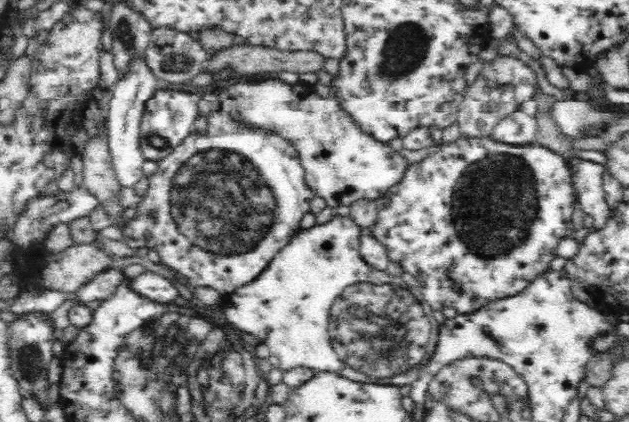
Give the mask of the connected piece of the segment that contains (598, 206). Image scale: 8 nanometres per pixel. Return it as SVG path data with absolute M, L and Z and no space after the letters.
M581 159L571 162L576 202L581 205L586 214L592 216L596 230L604 228L611 211L606 203L602 187L604 173L604 166L596 162Z

